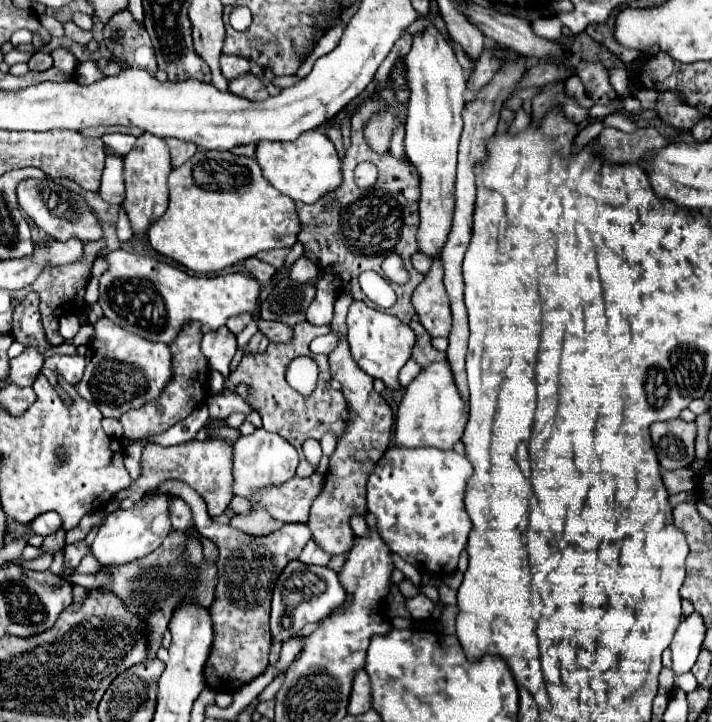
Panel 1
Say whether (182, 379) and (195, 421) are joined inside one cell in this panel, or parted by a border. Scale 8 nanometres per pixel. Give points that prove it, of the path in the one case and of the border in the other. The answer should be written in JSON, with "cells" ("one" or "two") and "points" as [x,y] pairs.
{"cells":"two","points":[[145,440],[153,435],[166,433],[173,425],[176,425],[179,421],[184,421],[196,408],[199,409],[199,407],[205,404]]}

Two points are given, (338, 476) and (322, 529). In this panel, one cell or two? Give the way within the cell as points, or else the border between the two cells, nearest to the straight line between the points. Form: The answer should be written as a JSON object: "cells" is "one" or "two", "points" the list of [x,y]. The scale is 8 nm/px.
{"cells":"one","points":[[322,504]]}

